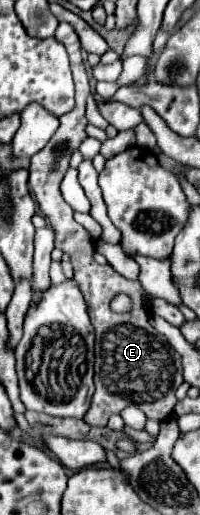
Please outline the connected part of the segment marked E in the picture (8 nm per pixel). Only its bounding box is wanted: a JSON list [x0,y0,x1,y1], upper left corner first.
[28,23,184,427]

